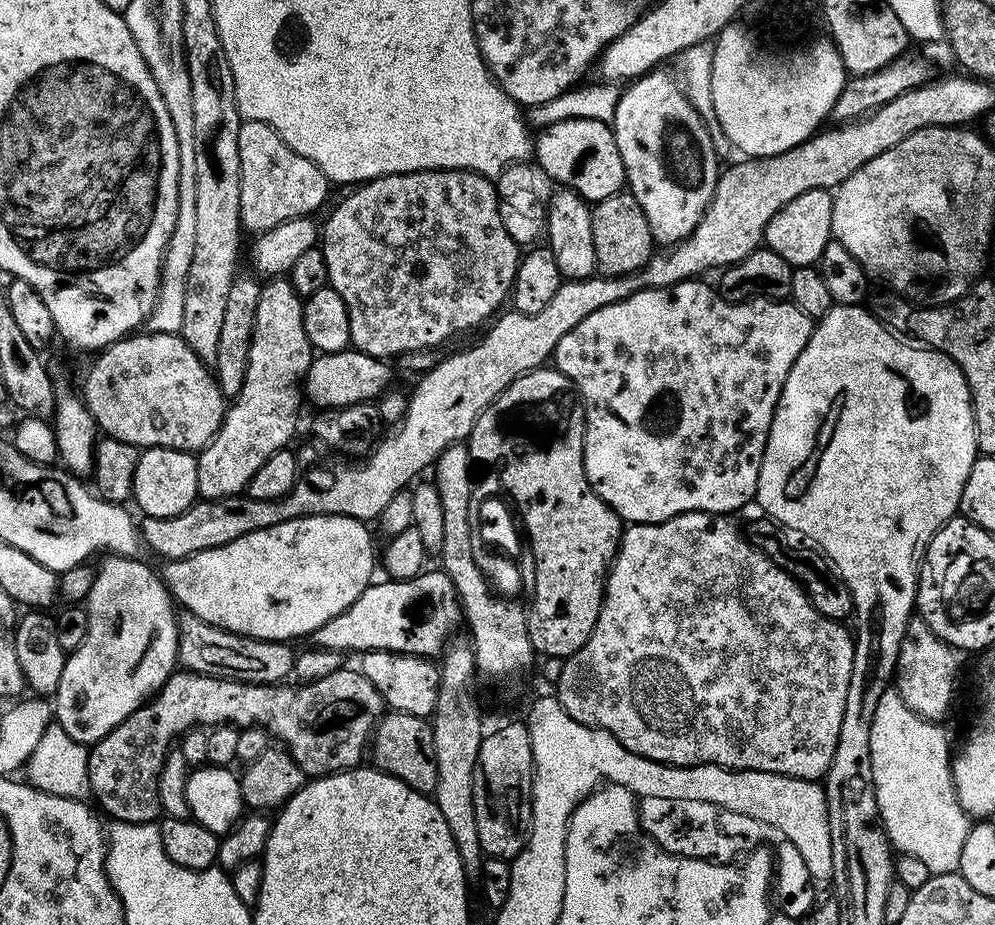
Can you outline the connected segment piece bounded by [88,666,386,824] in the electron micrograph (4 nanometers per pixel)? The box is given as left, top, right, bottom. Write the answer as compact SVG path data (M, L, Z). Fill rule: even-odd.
M349 666L316 681L297 683L297 688L290 685L288 682L251 684L187 670L173 671L148 703L88 748L91 799L101 813L109 812L113 821L122 824L159 821L162 816L158 798L160 771L177 741L197 726L234 724L239 729L265 728L269 737L292 755L308 778L330 776L357 767L369 751L380 717L385 715L382 694L374 690L361 672Z

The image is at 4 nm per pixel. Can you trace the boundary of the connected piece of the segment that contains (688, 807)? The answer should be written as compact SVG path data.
M643 797L638 804L640 824L652 841L670 854L695 860L711 860L714 864L730 864L753 852L755 848L772 846L777 833L758 826L755 819L736 811L735 807L710 802L694 802L690 798Z

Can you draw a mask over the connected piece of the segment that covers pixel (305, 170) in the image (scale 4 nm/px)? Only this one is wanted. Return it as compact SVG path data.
M244 120L238 130L238 150L242 162L240 227L245 233L263 234L282 222L312 216L324 204L330 182L310 158L294 154L266 122Z

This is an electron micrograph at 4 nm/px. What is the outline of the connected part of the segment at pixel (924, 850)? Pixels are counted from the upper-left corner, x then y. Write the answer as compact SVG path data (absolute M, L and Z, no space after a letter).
M889 690L882 694L882 702L878 702L878 710L874 710L874 726L872 727L872 751L880 754L884 752L884 772L879 773L879 781L884 785L892 784L892 824L890 820L890 828L894 833L894 848L900 854L914 854L914 858L922 858L922 862L926 862L926 866L935 874L938 872L954 872L959 869L960 859L962 858L962 842L966 842L966 834L970 827L970 817L962 810L962 806L956 797L956 791L952 785L952 761L950 759L950 748L948 752L948 736L940 729L939 723L931 720L923 720L918 714L914 714L914 710L910 710L910 706L906 706L906 702L902 702L902 698L895 690Z

